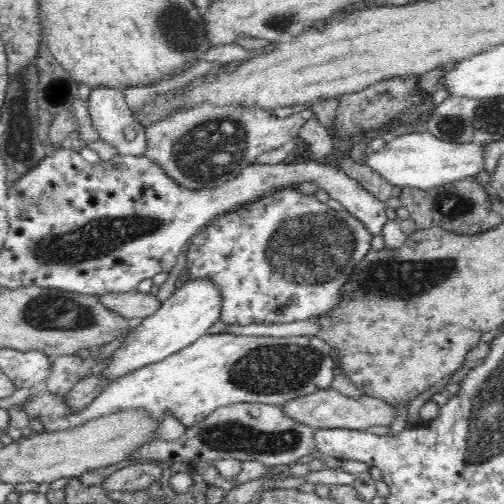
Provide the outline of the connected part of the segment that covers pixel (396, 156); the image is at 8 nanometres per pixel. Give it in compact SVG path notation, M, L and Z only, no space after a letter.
M420 129L412 134L402 134L390 142L378 152L372 152L368 158L363 158L365 166L372 168L374 172L384 177L393 186L420 188L426 192L430 188L445 186L467 177L476 177L485 169L484 147L478 141L467 144L453 144L450 141L440 140Z

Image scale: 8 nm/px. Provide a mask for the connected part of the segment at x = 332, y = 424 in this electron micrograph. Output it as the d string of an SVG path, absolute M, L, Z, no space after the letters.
M333 388L318 390L314 394L301 396L280 406L288 417L314 429L348 428L359 431L371 429L373 426L390 427L392 422L396 420L396 413L399 409L390 405L389 402L368 395L357 399L344 396L344 394Z

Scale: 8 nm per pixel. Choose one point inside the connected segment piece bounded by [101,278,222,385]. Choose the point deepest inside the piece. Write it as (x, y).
(187, 315)

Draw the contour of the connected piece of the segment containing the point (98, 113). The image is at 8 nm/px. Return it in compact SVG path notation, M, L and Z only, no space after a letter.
M96 85L89 94L87 102L92 123L100 134L100 139L118 149L118 155L144 157L148 150L148 139L146 139L146 129L142 123L135 120L135 116L130 111L124 101L124 93L120 89L106 87L106 85Z

